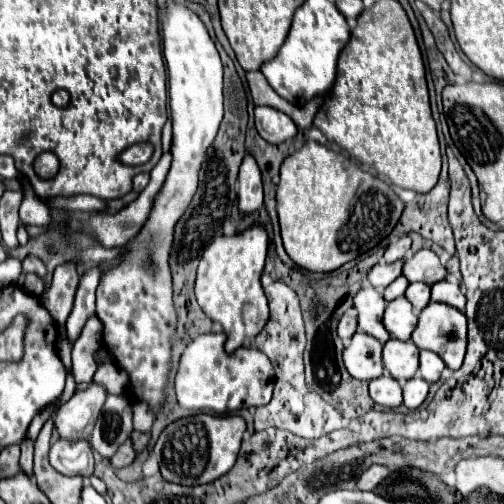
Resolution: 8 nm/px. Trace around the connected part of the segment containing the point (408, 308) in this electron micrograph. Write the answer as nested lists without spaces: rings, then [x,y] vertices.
[[[404,296],[388,302],[382,324],[384,328],[390,332],[392,338],[398,340],[410,340],[410,334],[416,328],[416,314],[412,310],[412,304],[408,304],[408,300],[404,300]]]

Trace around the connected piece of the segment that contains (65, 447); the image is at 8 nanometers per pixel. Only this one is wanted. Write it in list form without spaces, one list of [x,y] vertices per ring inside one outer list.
[[[56,440],[50,446],[50,464],[56,468],[60,474],[66,476],[78,476],[82,474],[82,468],[86,468],[86,478],[92,476],[94,472],[94,454],[90,448],[88,440]]]

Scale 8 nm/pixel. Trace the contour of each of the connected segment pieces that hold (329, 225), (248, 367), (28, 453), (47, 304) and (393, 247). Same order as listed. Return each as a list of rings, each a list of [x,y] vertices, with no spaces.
[[[314,140],[284,160],[276,208],[284,248],[298,266],[310,272],[332,272],[376,248],[394,230],[404,202],[384,180],[366,176],[362,182],[362,178],[364,172],[352,160]]]
[[[202,334],[192,340],[182,352],[178,372],[174,378],[176,398],[180,406],[192,412],[212,412],[212,414],[228,414],[240,408],[250,406],[266,406],[272,398],[274,388],[274,368],[266,354],[250,348],[238,348],[232,354],[224,350],[226,334]]]
[[[24,440],[24,444],[20,444],[20,448],[22,448],[20,468],[22,468],[24,474],[34,476],[34,474],[32,474],[32,456],[34,456],[34,452],[32,452],[32,440]]]
[[[74,262],[60,264],[54,270],[50,288],[42,294],[42,304],[50,312],[50,316],[56,322],[58,328],[62,328],[66,324],[66,318],[68,318],[68,314],[72,310],[78,280],[80,278],[76,274],[76,264]]]
[[[402,236],[398,242],[394,242],[394,244],[390,244],[388,248],[386,248],[386,254],[384,254],[384,260],[386,262],[396,262],[396,260],[404,260],[406,258],[406,254],[408,254],[408,250],[410,250],[410,238],[408,236]]]

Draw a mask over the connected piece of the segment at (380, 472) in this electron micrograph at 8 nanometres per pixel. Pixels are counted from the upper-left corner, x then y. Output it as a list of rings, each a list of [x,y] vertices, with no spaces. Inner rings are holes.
[[[380,464],[370,466],[370,468],[358,478],[358,490],[374,490],[388,474],[390,474],[390,470],[388,470],[386,466],[380,466]]]

